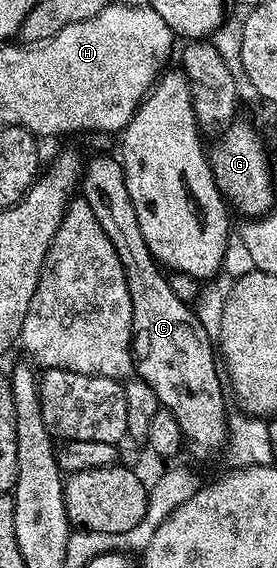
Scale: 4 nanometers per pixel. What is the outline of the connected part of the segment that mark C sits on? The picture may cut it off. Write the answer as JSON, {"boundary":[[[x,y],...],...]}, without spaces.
{"boundary":[[[104,155],[94,158],[91,162],[89,160],[80,187],[82,197],[95,214],[100,227],[104,229],[105,236],[112,242],[112,247],[116,249],[116,257],[119,258],[121,268],[124,269],[128,297],[132,301],[130,346],[134,352],[134,371],[137,378],[152,385],[152,393],[156,393],[159,404],[167,407],[172,417],[176,417],[176,422],[182,430],[183,440],[188,444],[188,451],[198,459],[210,459],[217,451],[219,454],[228,441],[228,410],[226,411],[226,399],[222,396],[224,379],[220,374],[220,363],[216,358],[216,347],[212,342],[211,332],[209,335],[205,325],[194,316],[195,308],[189,303],[180,301],[180,297],[172,293],[169,278],[165,274],[161,275],[163,274],[161,266],[148,249],[144,235],[140,231],[121,162],[117,158],[112,159]]]}

